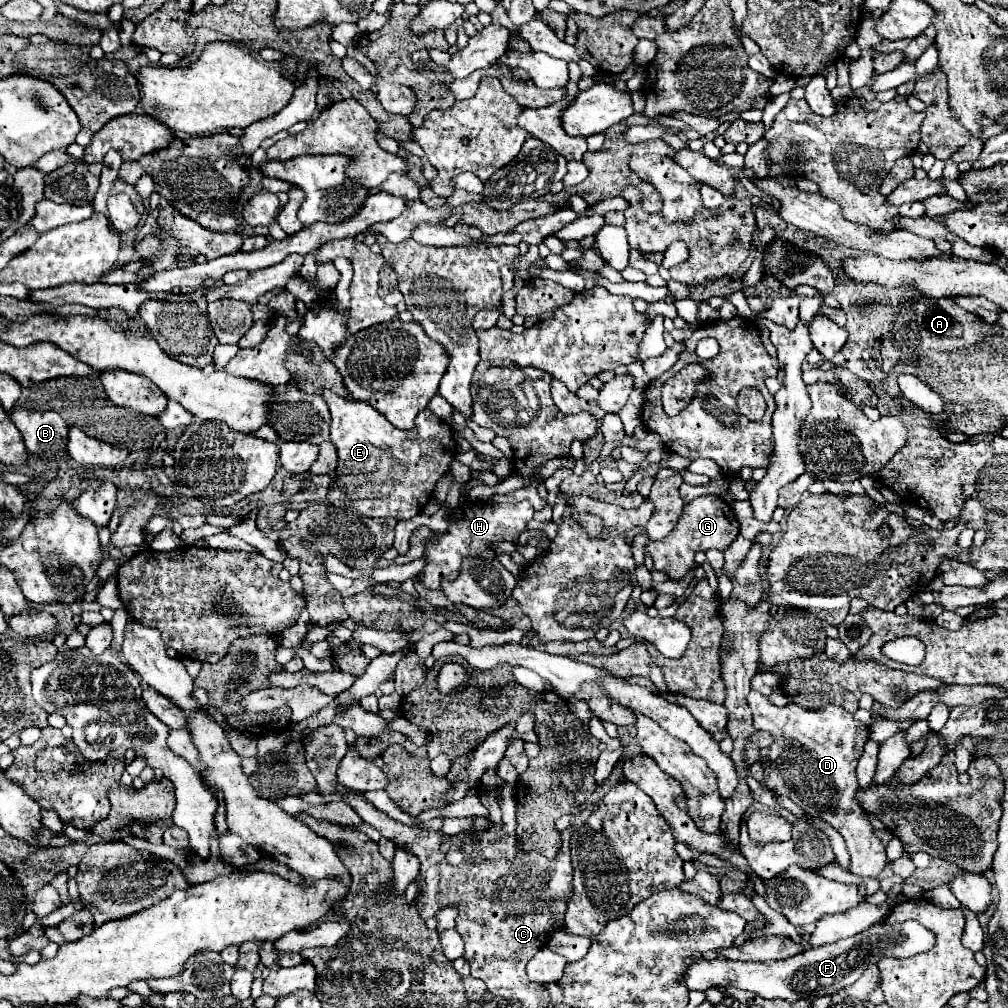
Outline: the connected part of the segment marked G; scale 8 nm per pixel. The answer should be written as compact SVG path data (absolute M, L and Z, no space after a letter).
M698 496L696 500L684 506L684 512L674 530L668 536L664 536L664 540L648 540L644 550L652 556L656 570L664 572L672 580L680 580L686 574L686 570L694 564L696 552L706 552L710 548L726 550L736 540L738 530L740 526L732 506L726 506L726 502L718 496Z

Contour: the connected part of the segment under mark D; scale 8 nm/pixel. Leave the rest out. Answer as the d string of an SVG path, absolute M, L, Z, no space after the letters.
M760 692L748 694L748 706L752 710L754 730L770 732L774 740L768 748L768 766L760 782L762 788L770 790L774 796L790 798L806 814L836 828L846 840L852 874L876 878L888 858L882 842L872 832L866 810L858 802L858 792L862 788L856 780L856 764L870 736L868 726L854 720L852 714L840 706L828 704L828 708L820 710L806 710L798 704L774 706Z

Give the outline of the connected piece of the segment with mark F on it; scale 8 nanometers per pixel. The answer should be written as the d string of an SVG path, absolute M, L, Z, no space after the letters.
M912 920L896 922L896 924L880 922L852 938L844 938L834 944L810 948L786 960L776 960L776 962L734 962L734 960L724 960L724 958L700 960L688 968L684 982L688 990L706 990L712 986L736 986L740 990L756 992L764 998L812 1002L816 996L834 994L836 990L854 984L858 976L866 970L866 966L878 964L880 956L908 958L918 952L928 952L930 948L934 948L934 944L936 944L936 934L932 934L932 930L924 928L918 922L912 922Z

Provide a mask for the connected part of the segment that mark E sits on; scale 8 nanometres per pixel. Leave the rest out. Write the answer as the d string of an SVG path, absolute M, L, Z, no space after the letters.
M322 388L322 398L332 414L332 444L338 450L338 468L332 476L332 486L328 490L326 502L338 508L352 508L370 518L412 518L412 508L420 510L428 504L436 482L446 474L450 460L454 458L452 426L438 416L432 416L430 410L424 410L420 416L416 416L416 426L412 430L398 430L366 402L348 402L346 398L340 398L326 388Z

